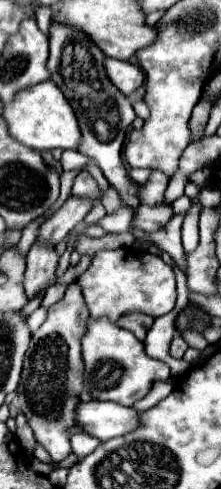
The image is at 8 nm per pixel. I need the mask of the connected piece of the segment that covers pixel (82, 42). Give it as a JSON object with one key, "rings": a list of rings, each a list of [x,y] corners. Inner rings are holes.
{"rings":[[[52,21],[48,71],[50,71],[50,81],[58,85],[58,89],[64,93],[64,97],[68,99],[70,107],[76,113],[82,133],[78,153],[90,157],[102,169],[104,177],[110,181],[110,185],[116,191],[126,193],[132,189],[132,181],[122,159],[122,145],[128,127],[136,119],[136,113],[132,109],[130,99],[122,91],[118,91],[108,79],[104,69],[104,57],[106,55],[100,51],[100,47],[92,39],[88,39],[84,31],[70,27],[68,23]]]}

